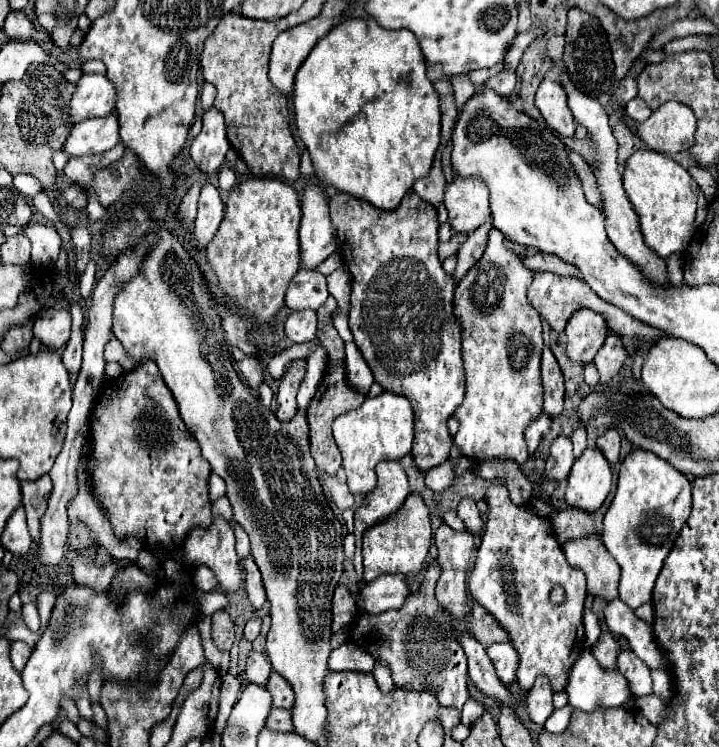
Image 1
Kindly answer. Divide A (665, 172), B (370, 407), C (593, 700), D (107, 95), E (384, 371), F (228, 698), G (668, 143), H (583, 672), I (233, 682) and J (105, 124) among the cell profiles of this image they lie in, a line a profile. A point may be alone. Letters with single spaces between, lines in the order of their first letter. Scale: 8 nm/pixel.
A
B
C H
D
E
F I
G
J

